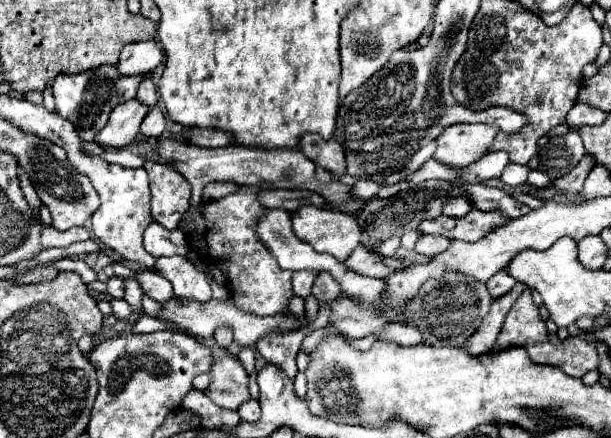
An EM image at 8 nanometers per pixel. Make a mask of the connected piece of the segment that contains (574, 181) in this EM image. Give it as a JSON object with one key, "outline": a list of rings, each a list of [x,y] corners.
{"outline":[[[585,155],[583,161],[581,161],[569,175],[565,175],[565,177],[561,177],[561,179],[555,181],[555,189],[559,189],[561,193],[579,193],[579,191],[583,189],[585,177],[587,177],[589,171],[593,169],[591,161],[593,161],[593,159]]]}

